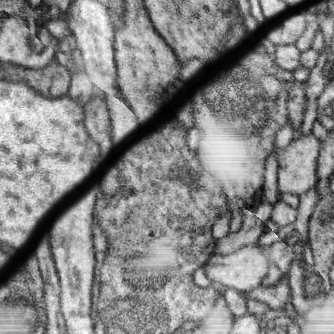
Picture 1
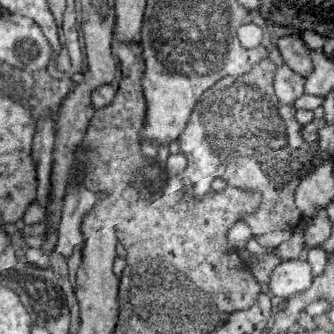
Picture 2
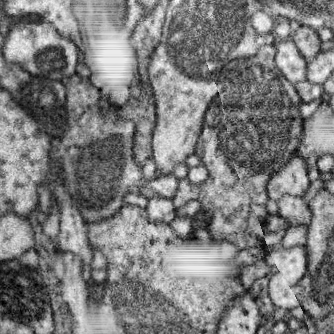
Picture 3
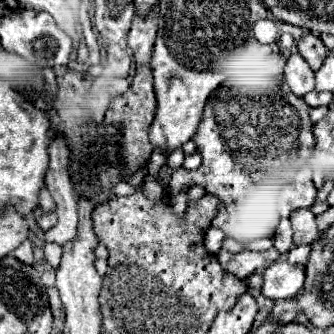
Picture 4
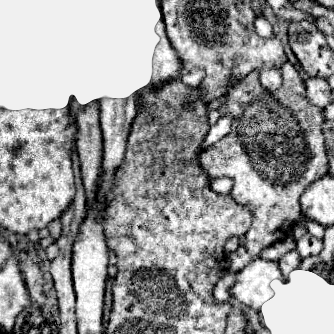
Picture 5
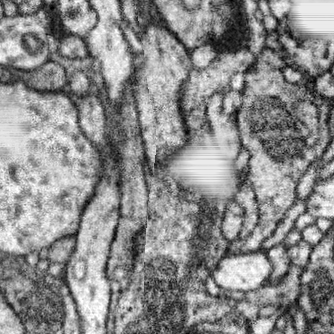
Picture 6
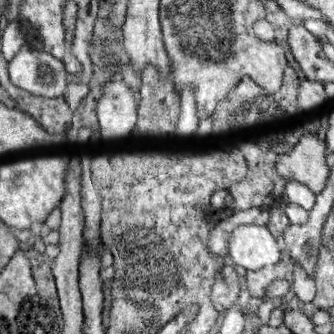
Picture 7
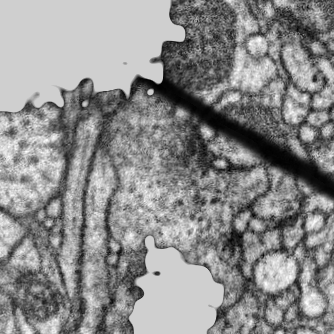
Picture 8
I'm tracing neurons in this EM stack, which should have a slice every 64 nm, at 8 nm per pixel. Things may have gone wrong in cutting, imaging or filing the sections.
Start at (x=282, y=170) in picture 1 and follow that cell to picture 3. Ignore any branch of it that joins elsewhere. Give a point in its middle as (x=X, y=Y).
(x=293, y=179)

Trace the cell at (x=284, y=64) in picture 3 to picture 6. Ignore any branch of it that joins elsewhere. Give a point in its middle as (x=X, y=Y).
(x=325, y=86)

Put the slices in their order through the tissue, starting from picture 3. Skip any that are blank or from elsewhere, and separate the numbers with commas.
3, 4, 2, 8, 7, 5, 1, 6

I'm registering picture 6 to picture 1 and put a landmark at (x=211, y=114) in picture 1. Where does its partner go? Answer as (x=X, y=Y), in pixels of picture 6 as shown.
(x=251, y=146)

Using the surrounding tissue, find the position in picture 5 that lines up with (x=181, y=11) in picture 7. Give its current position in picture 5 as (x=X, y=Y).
(x=183, y=11)

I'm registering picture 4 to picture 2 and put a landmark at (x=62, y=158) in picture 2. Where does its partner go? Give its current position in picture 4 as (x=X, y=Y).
(x=78, y=153)

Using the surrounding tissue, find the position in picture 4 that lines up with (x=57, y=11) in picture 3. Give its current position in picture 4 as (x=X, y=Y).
(x=53, y=1)

